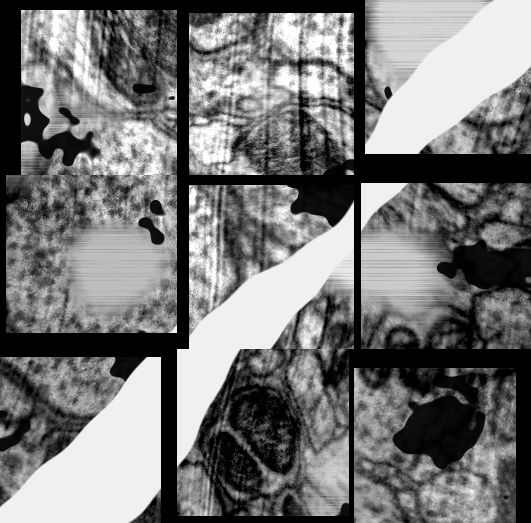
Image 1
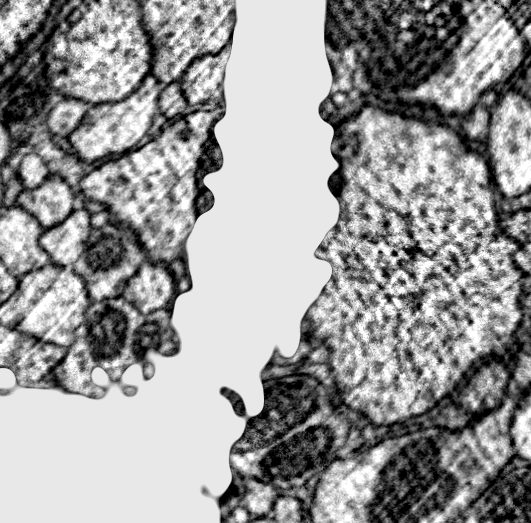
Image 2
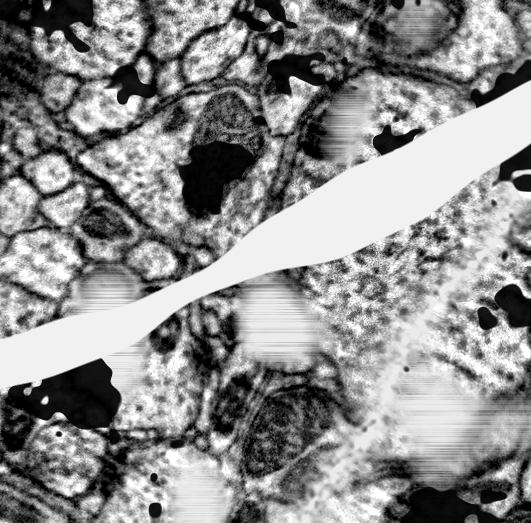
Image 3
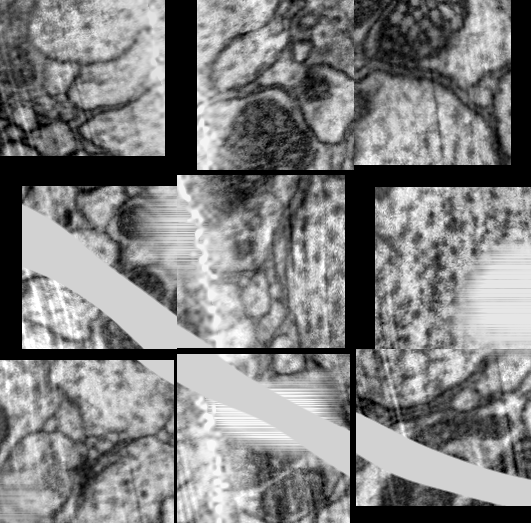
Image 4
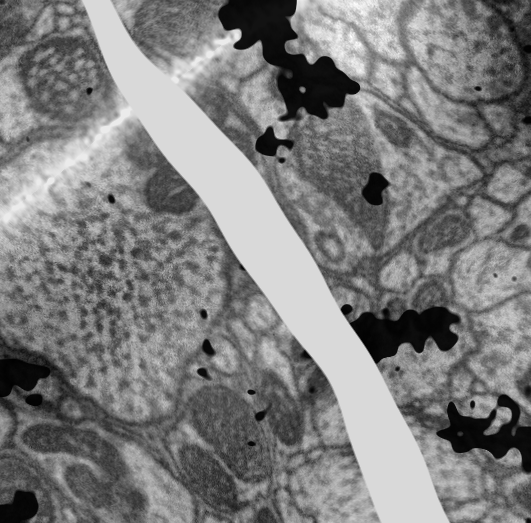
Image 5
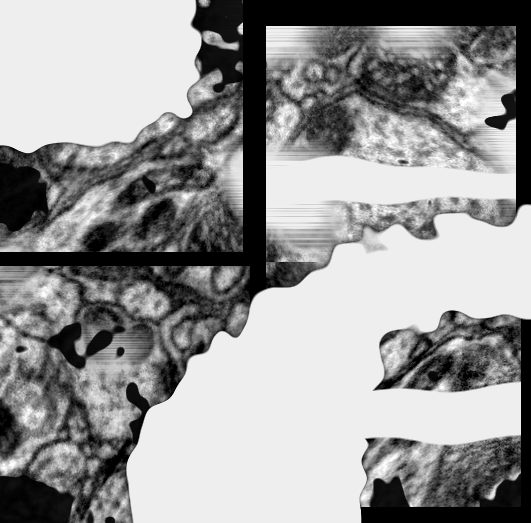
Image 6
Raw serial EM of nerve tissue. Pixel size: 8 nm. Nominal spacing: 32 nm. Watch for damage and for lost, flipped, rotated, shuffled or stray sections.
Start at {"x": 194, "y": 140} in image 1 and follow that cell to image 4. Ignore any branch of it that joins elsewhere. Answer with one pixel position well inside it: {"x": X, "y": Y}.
{"x": 329, "y": 101}

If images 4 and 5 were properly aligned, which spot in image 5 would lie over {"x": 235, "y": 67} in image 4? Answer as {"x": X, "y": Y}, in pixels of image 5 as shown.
{"x": 356, "y": 58}

